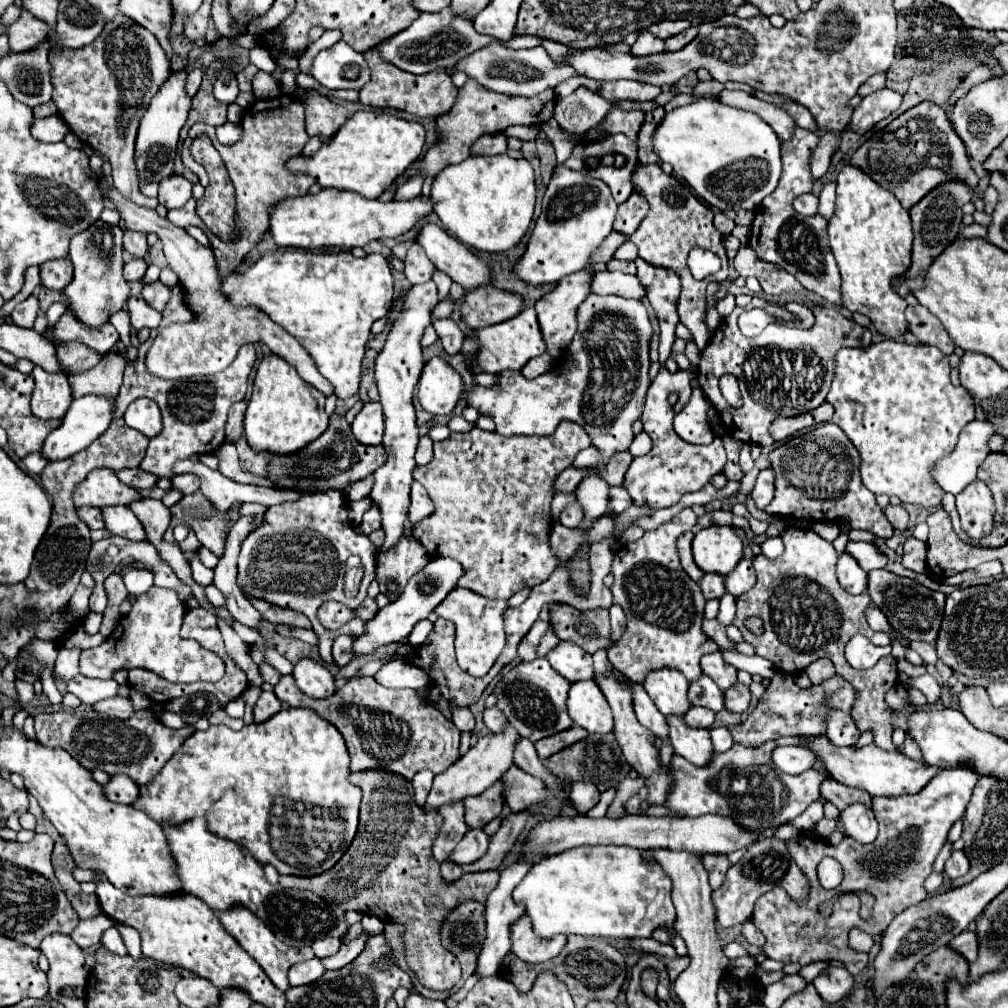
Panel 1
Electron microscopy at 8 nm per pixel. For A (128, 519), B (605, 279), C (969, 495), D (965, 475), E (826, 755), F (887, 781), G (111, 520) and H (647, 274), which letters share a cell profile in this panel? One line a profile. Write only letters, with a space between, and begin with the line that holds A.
A G
B
C
D
E F
H

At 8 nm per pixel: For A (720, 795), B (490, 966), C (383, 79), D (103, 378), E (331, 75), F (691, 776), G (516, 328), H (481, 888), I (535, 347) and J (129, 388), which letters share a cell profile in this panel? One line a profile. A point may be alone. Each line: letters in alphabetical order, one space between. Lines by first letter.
A F
B
C
D
E
G I
H
J

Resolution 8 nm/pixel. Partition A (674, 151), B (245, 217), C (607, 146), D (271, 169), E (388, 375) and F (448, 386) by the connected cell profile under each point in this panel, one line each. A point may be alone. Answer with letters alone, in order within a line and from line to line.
A
B D
C
E
F

